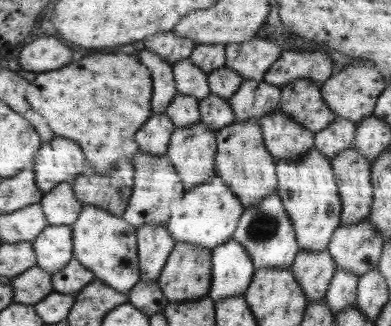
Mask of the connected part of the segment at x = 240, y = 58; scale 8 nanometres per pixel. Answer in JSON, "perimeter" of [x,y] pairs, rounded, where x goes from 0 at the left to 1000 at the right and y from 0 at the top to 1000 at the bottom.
{"perimeter":[[[647,113],[627,132],[586,132],[578,147],[575,199],[632,248],[675,242],[678,221],[719,175],[724,156],[703,126],[662,113]]]}

